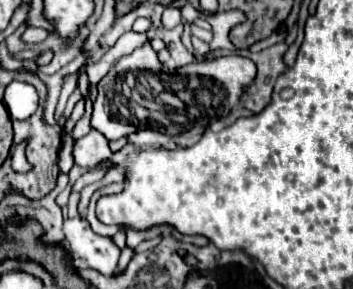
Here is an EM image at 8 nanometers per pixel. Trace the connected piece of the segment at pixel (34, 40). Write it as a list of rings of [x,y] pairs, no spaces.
[[[26,28],[22,34],[22,42],[24,44],[38,44],[46,36],[48,36],[48,30],[44,30],[44,28]]]

